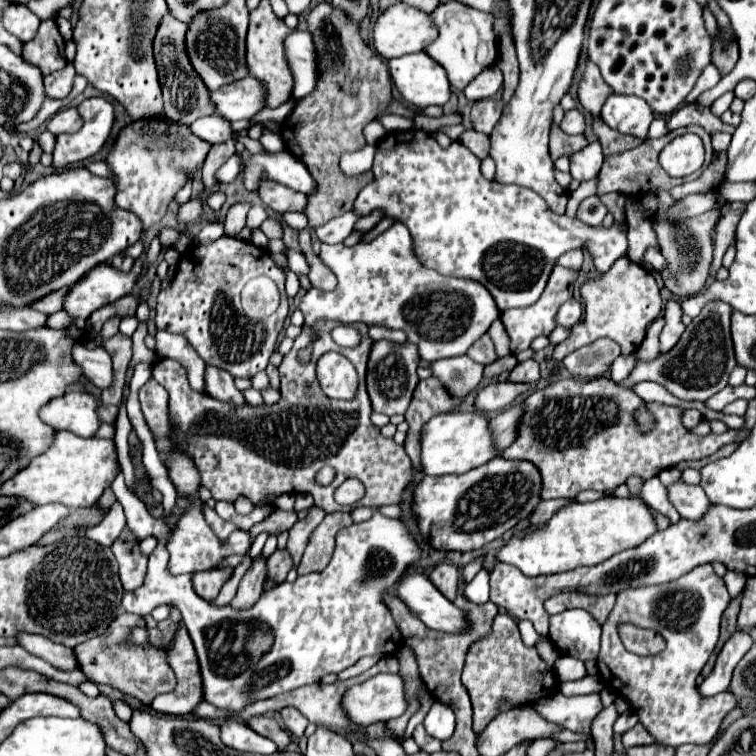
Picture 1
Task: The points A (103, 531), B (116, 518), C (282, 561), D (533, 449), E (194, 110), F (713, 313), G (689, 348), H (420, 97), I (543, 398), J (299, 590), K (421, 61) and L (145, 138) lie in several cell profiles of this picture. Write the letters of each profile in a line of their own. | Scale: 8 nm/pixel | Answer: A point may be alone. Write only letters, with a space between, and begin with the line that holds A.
A B
C
D I
E
F G
H K
J
L

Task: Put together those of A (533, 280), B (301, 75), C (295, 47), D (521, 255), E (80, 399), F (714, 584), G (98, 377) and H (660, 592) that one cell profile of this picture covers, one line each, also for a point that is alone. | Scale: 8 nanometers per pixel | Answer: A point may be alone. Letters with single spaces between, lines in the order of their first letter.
A D
B C
E
F H
G

